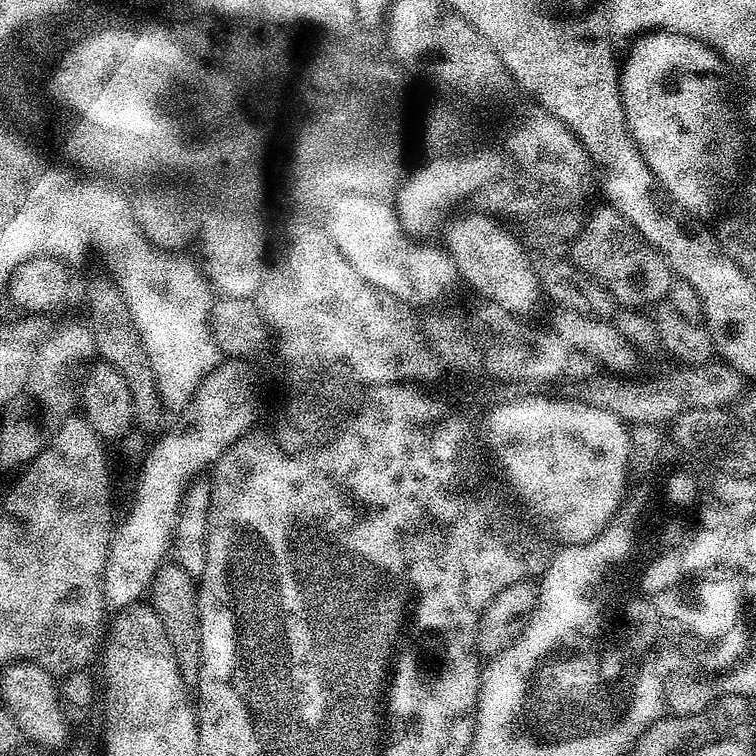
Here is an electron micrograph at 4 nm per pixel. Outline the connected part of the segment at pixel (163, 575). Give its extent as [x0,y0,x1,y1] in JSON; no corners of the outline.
[150,562,202,685]

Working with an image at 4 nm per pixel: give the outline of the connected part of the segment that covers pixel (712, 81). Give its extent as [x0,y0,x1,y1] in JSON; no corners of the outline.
[620,32,746,218]

